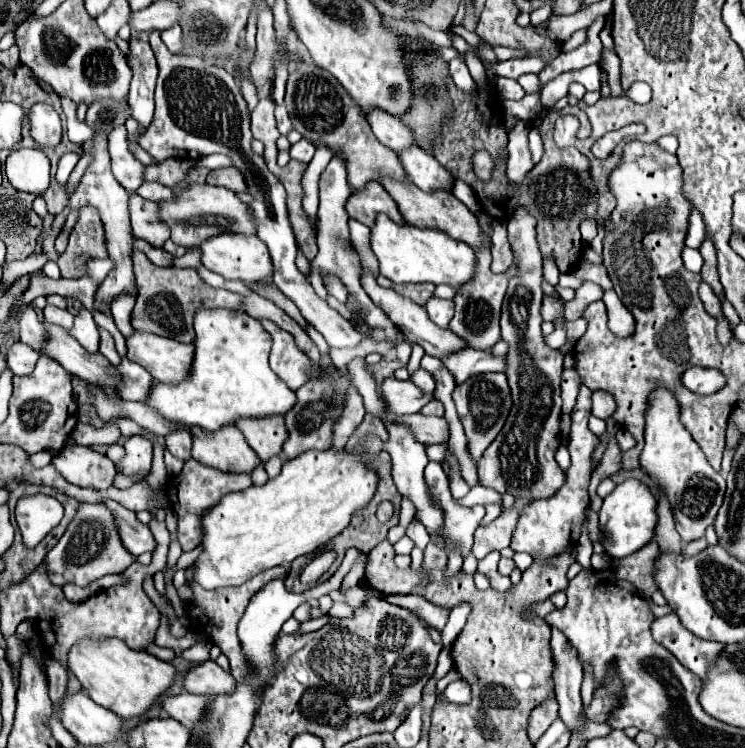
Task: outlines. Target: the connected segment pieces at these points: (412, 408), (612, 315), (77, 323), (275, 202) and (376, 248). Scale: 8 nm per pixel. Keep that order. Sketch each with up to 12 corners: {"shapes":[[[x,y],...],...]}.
{"shapes":[[[385,378],[381,398],[395,416],[415,414],[427,396],[411,380]],[[603,290],[609,328],[621,338],[635,330],[633,314],[615,290]],[[83,307],[68,331],[88,352],[99,349],[99,332]],[[149,34],[159,78],[139,146],[243,172],[273,284],[329,346],[361,342],[297,270],[285,188],[251,148],[235,78]],[[371,226],[379,274],[391,282],[463,286],[471,246],[443,230]]]}

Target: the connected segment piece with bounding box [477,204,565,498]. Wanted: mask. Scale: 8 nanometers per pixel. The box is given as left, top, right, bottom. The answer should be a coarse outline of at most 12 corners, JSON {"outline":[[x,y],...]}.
{"outline":[[535,218],[507,222],[519,276],[501,312],[513,408],[479,484],[545,498],[559,448],[563,354],[541,336]]}

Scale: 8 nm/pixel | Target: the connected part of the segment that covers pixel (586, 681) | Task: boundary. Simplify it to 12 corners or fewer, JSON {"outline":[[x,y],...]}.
{"outline":[[591,668],[583,670],[581,696],[583,704],[591,704],[595,682],[591,678]]}

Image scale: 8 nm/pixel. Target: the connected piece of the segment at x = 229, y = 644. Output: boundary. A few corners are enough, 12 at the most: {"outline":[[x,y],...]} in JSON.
{"outline":[[269,568],[239,588],[203,590],[189,620],[229,658],[231,674],[247,674],[237,638],[251,592],[285,574]]}

